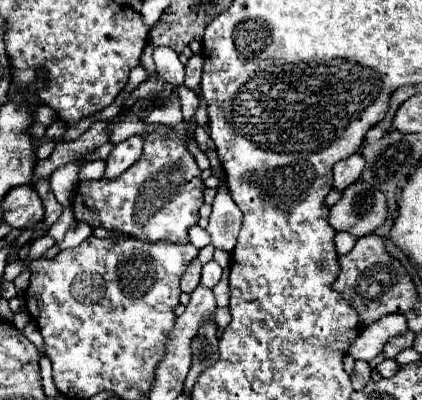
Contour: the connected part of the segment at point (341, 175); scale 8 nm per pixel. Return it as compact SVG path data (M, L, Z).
M355 152L349 158L337 162L333 166L333 182L335 182L333 186L339 188L339 190L345 190L349 184L357 182L363 168L365 168L365 164L367 162L365 162L365 156L361 152Z

